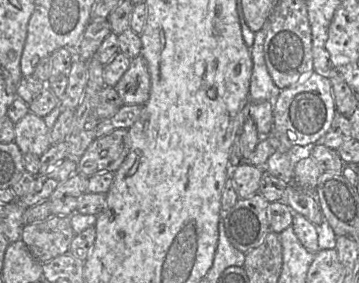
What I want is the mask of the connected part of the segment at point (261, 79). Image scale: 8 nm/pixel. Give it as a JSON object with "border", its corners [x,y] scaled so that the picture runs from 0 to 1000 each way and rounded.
{"border":[[[741,81],[710,117],[705,163],[696,170],[702,258],[696,276],[694,353],[702,364],[760,357],[777,318],[763,297],[735,208],[735,148],[744,124]]]}

